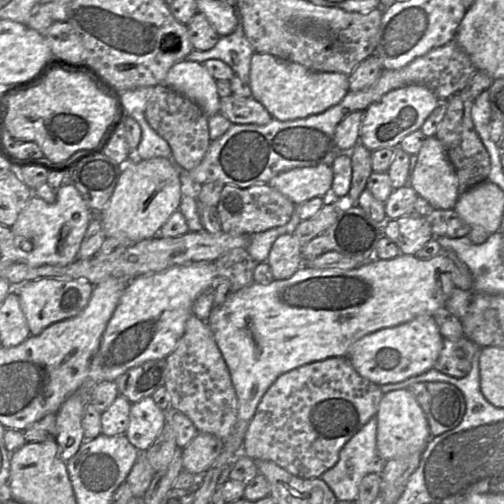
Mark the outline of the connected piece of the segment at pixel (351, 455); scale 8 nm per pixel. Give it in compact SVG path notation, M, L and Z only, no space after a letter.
M371 418L355 435L342 447L337 463L325 471L320 478L330 487L338 501L355 502L362 478L369 473L382 474L385 467L376 446L377 419Z

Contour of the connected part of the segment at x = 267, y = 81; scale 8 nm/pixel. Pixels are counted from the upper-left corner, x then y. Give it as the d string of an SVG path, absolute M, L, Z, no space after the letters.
M254 52L250 62L252 97L277 120L287 121L319 114L339 103L349 90L348 76L339 72L316 72L267 53Z

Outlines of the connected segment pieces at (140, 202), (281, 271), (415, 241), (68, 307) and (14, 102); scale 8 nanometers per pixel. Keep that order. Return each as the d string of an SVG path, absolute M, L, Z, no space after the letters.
M132 157L122 166L110 201L99 213L106 238L128 238L132 242L154 238L168 218L179 209L183 196L181 185L181 170L171 158L139 160Z
M293 233L283 234L275 240L267 259L274 280L290 278L304 264L301 249Z
M416 214L389 221L383 233L399 247L400 254L404 255L415 256L427 242L433 239L431 226L425 216Z
M52 277L28 281L14 290L20 298L20 306L26 317L31 335L39 335L48 326L77 316L87 306L94 285L87 280L59 279Z
M52 68L37 86L5 100L2 128L16 139L35 142L50 163L62 164L75 151L97 145L114 113L114 101L100 93L88 76Z

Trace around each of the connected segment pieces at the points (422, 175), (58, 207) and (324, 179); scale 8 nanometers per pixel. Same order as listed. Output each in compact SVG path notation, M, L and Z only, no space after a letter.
M435 136L425 138L417 156L411 187L434 209L453 209L458 179L441 142Z
M64 182L56 193L57 198L54 203L47 203L32 195L10 227L17 238L28 239L32 242L33 248L24 260L31 267L65 266L73 262L77 258L81 242L93 219L92 210L73 184Z
M319 164L314 167L294 168L282 172L273 177L268 185L298 205L314 197L324 197L330 191L332 182L332 167Z

